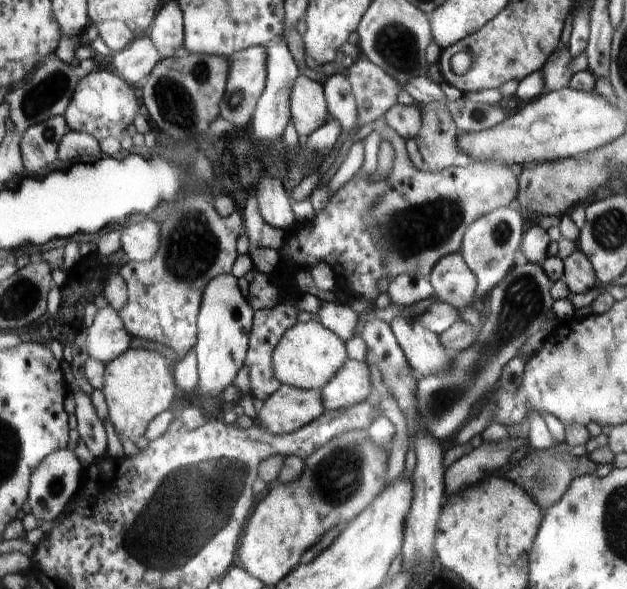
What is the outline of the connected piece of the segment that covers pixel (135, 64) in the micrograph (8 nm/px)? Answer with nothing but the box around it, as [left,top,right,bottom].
[112,36,164,84]

